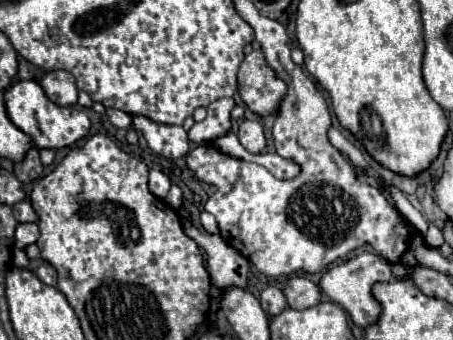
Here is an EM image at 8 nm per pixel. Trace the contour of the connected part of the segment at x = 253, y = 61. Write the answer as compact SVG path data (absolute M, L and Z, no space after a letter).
M259 49L245 55L239 67L237 85L243 103L257 115L275 113L287 91L287 85L277 79L277 73L265 63L265 57Z

